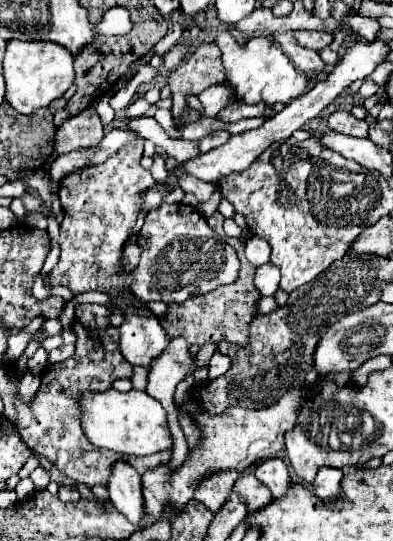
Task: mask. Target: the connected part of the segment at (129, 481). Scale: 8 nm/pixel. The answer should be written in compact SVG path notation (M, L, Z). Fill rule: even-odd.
M118 461L108 477L108 491L112 505L130 521L140 523L146 517L144 497L142 497L142 479L128 463Z

